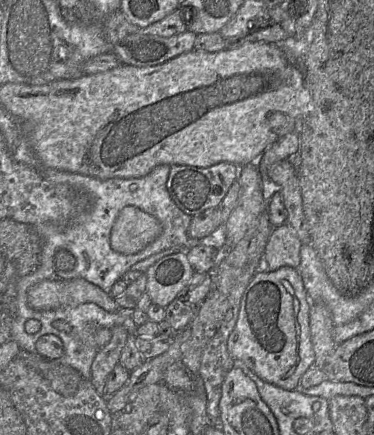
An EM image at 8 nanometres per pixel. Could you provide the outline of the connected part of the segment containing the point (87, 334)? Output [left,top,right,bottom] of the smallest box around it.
[17,303,137,379]

